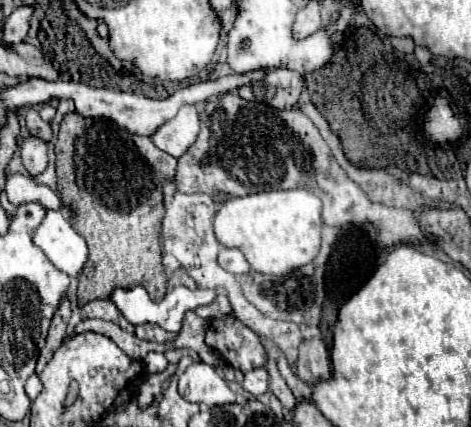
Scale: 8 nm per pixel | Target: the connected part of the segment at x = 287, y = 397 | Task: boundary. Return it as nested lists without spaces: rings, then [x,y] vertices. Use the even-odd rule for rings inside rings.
[[[268,358],[268,364],[266,364],[266,370],[268,370],[268,374],[270,374],[270,392],[282,402],[282,406],[284,408],[288,408],[288,410],[294,410],[300,402],[294,398],[294,394],[290,392],[290,388],[288,388],[288,384],[286,384],[286,380],[280,376],[280,372],[278,372],[278,368],[276,368],[276,362],[272,360],[272,358]]]

